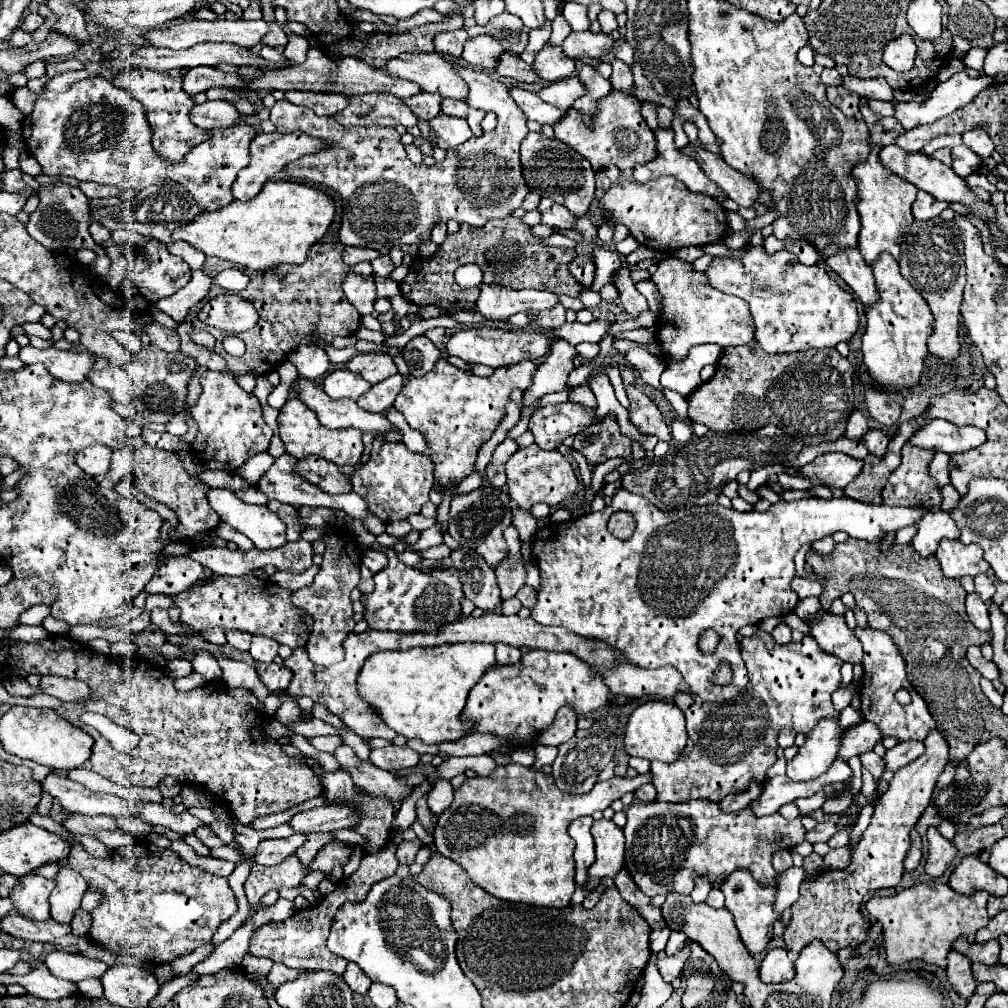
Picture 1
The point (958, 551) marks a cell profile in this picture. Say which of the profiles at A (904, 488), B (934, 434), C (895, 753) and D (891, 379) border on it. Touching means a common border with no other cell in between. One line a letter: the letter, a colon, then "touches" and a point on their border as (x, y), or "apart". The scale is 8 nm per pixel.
A: apart
B: apart
C: apart
D: apart

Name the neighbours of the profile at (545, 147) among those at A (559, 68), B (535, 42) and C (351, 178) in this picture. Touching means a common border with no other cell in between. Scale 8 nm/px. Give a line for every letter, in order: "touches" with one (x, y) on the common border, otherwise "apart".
A: apart
B: apart
C: touches (521, 162)

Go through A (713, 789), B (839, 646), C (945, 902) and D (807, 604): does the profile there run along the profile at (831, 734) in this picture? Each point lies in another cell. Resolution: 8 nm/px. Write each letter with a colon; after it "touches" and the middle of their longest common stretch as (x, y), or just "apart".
A: touches (819, 720)
B: apart
C: apart
D: apart

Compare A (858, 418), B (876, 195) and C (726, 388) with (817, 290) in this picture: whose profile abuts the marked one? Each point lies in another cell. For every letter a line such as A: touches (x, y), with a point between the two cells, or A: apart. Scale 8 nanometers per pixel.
A: apart
B: apart
C: touches (789, 352)

